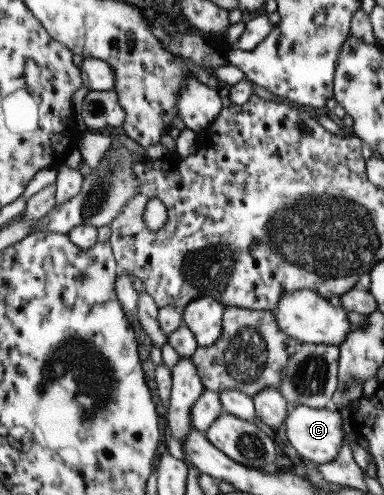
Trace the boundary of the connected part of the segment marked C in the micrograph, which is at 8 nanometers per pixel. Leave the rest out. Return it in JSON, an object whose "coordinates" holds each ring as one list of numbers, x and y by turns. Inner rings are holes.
{"coordinates":[[296,405,288,409,286,419,283,421,284,433,288,443,296,450,296,453,314,464,326,464,332,461,343,443,343,431,340,423,340,415,332,407,312,409,304,405]]}

